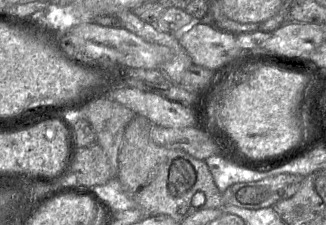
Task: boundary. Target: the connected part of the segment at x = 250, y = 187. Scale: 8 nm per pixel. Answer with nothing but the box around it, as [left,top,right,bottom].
[222,173,304,209]

